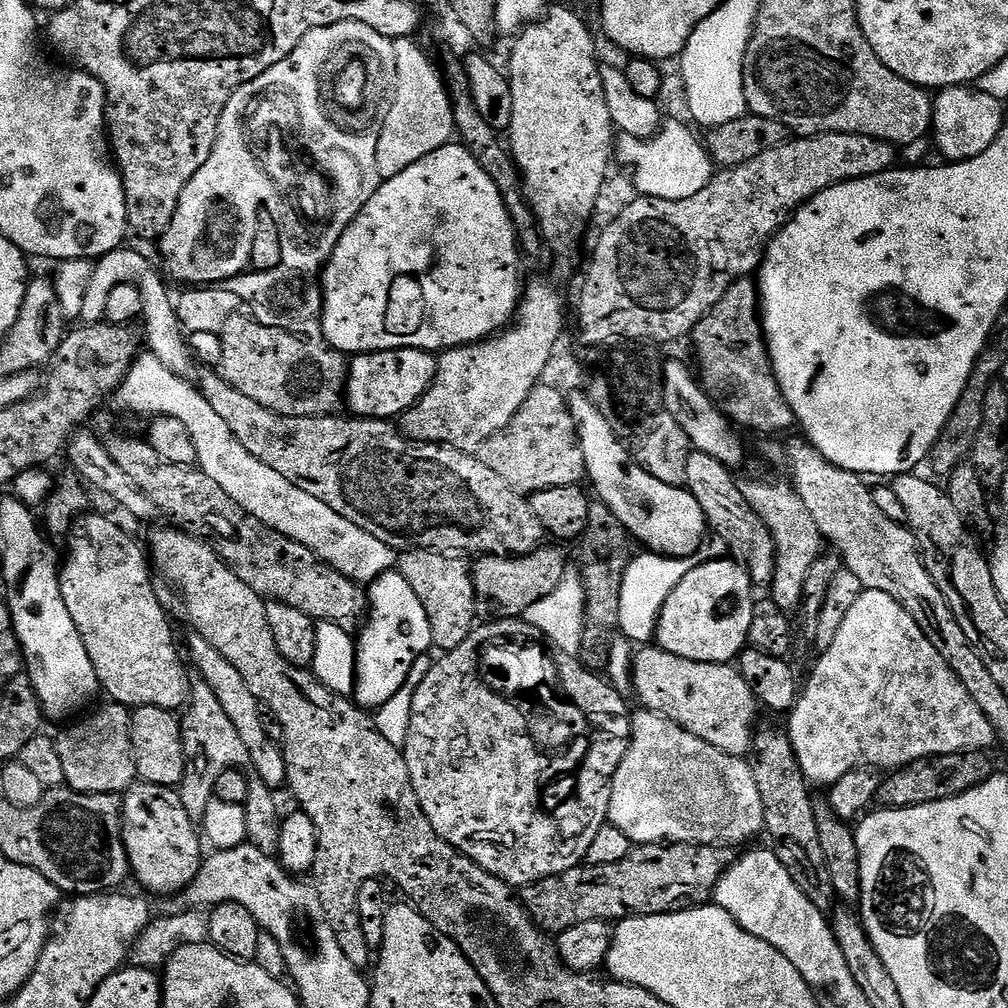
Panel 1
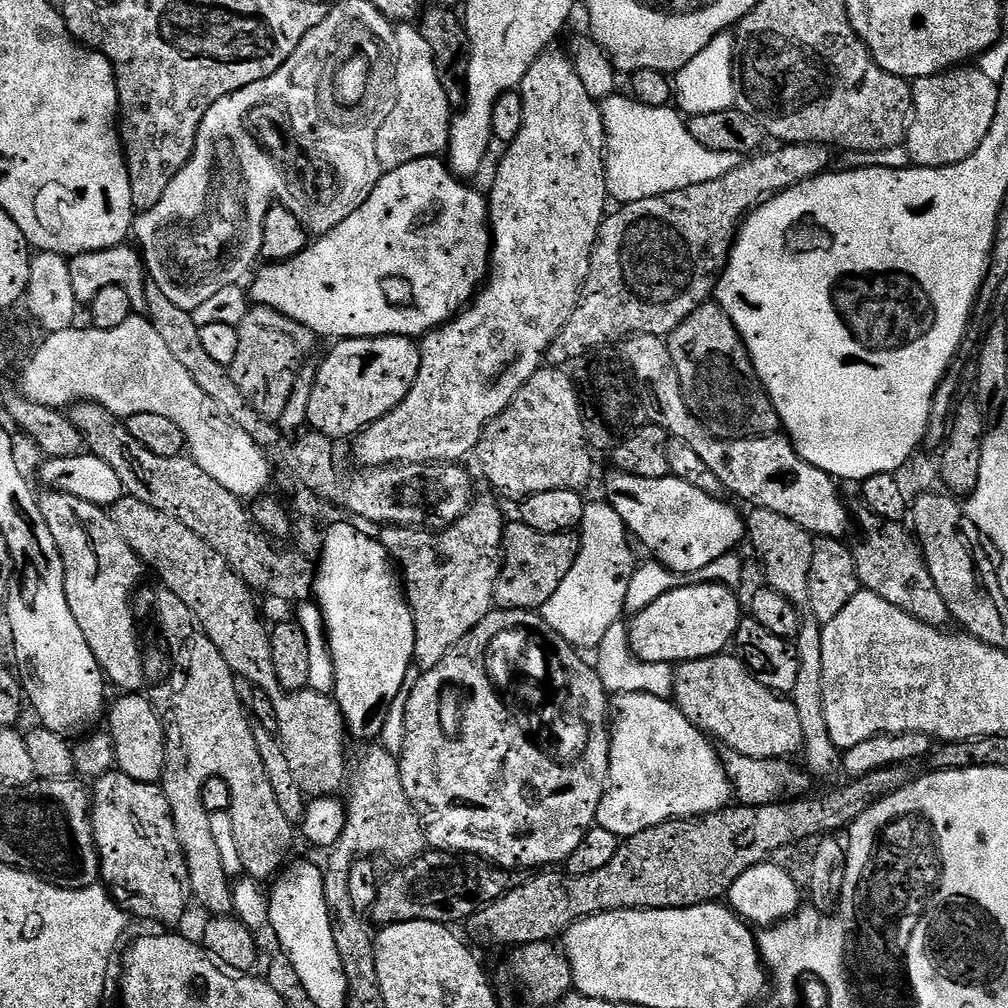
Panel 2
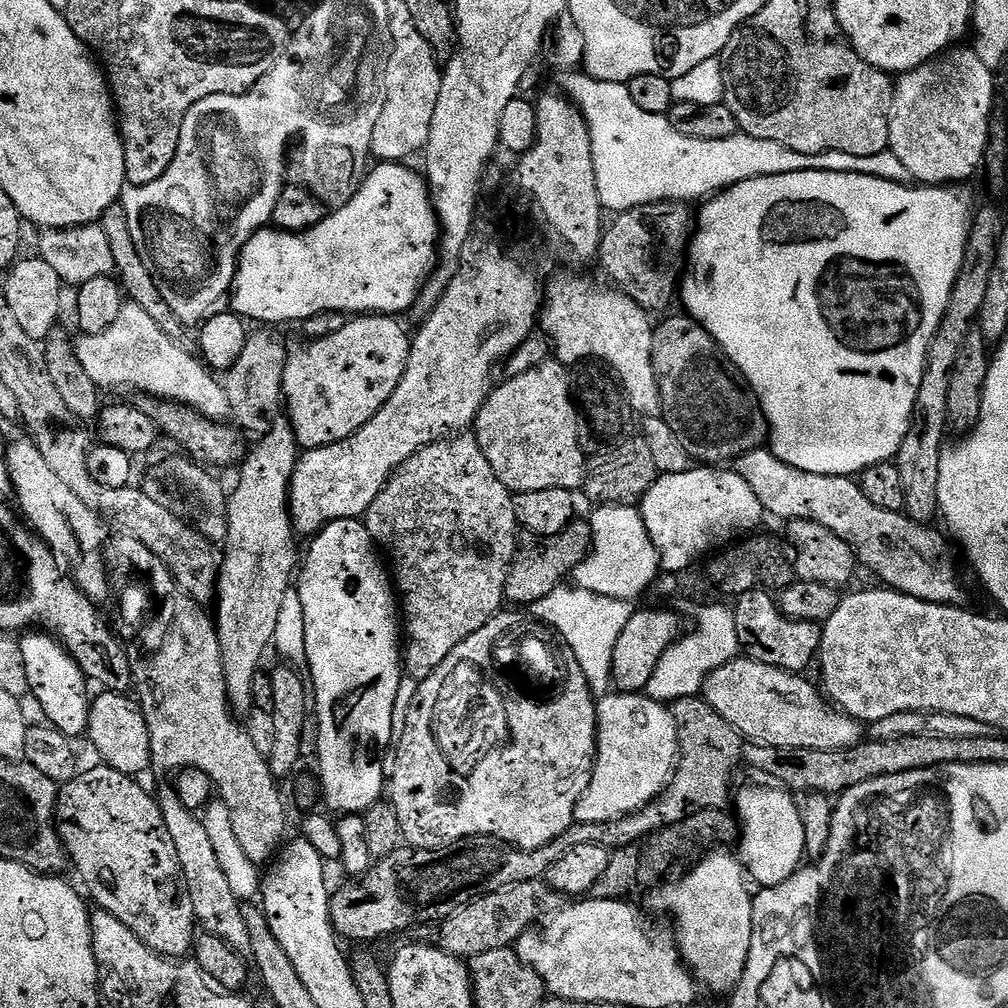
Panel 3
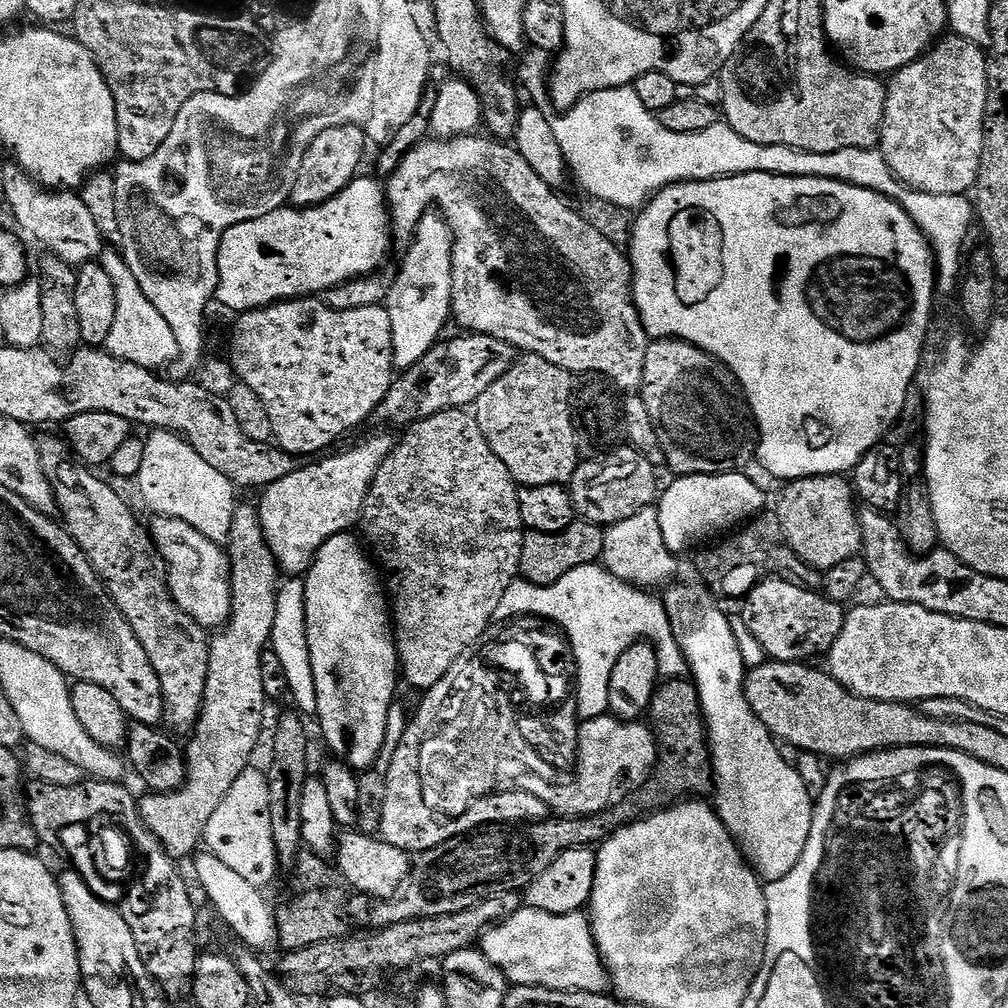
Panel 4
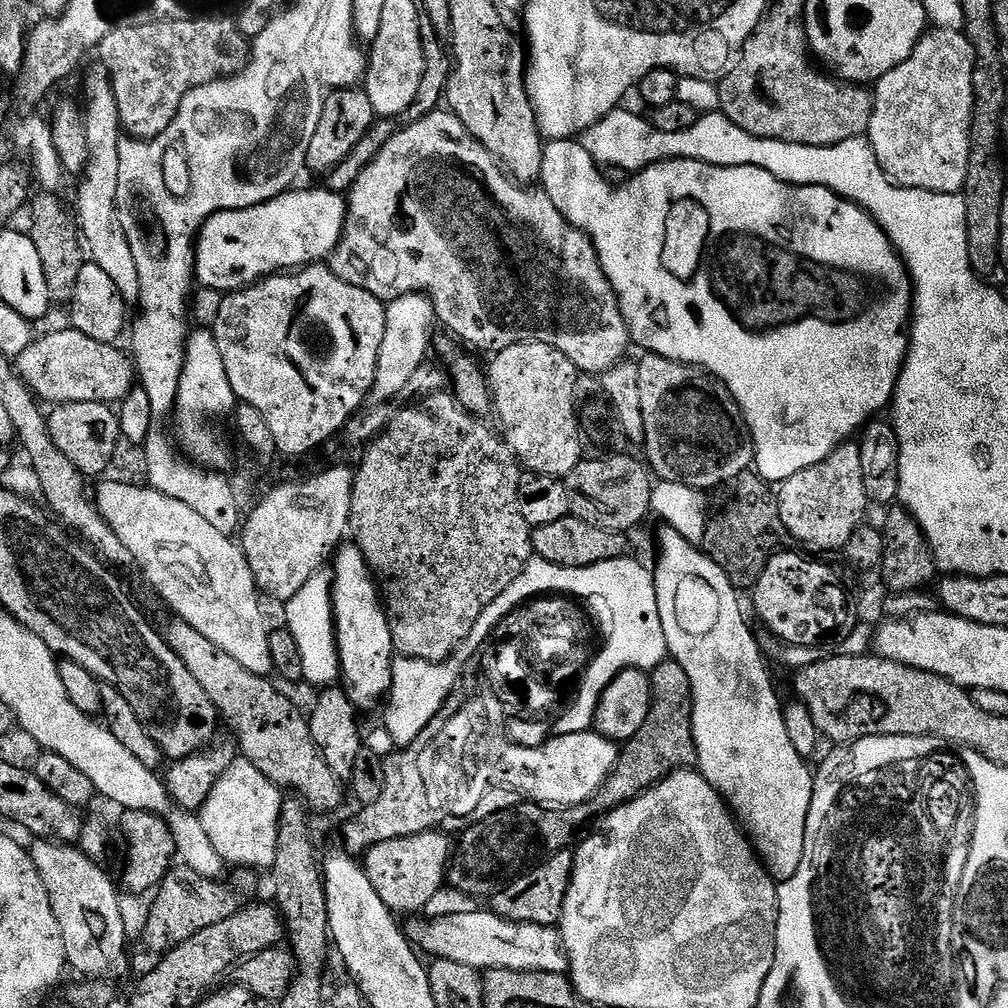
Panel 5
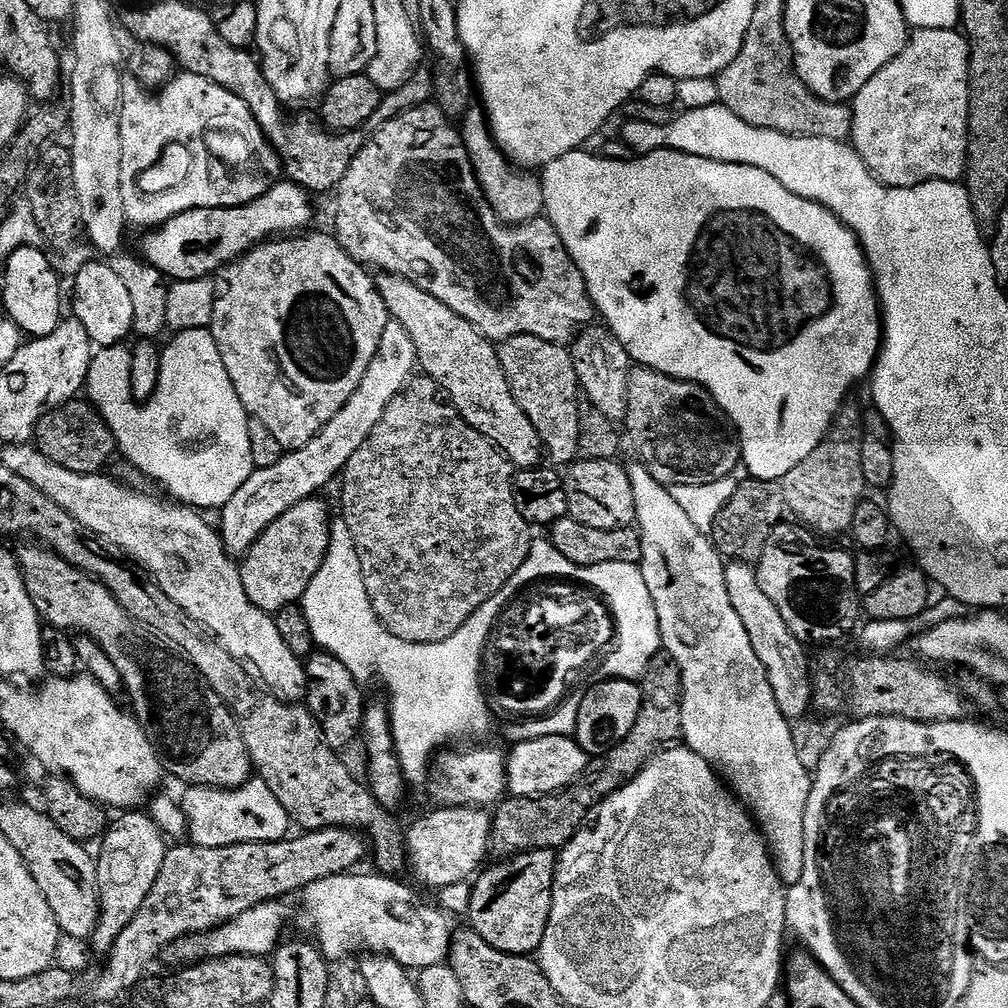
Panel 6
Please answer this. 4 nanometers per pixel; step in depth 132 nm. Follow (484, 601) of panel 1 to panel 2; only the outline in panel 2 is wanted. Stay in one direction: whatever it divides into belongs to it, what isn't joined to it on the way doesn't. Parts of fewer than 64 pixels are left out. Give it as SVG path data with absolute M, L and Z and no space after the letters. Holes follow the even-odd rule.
M519 522L504 525L504 546L498 582L494 586L493 605L500 608L517 608L517 613L524 614L527 608L543 609L546 602L562 586L562 578L570 574L570 566L578 558L580 537L575 531L542 534L530 530L530 526Z

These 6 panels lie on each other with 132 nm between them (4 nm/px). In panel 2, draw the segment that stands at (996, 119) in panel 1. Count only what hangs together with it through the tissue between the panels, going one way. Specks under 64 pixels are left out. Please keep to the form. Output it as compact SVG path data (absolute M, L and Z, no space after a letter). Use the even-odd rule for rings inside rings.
M957 66L911 81L911 86L912 114L906 137L909 161L921 168L941 168L970 158L994 122L999 83L986 78L978 66Z

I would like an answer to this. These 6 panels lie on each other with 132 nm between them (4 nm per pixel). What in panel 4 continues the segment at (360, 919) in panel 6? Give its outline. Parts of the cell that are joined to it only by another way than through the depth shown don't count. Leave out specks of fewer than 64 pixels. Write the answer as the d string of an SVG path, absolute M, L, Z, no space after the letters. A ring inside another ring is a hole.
M522 906L513 916L507 916L499 924L493 924L478 941L479 951L483 952L494 966L504 972L509 985L538 986L559 992L599 992L607 993L610 988L608 972L600 960L600 952L592 937L589 917L583 911L562 914L546 914L546 910L534 910Z

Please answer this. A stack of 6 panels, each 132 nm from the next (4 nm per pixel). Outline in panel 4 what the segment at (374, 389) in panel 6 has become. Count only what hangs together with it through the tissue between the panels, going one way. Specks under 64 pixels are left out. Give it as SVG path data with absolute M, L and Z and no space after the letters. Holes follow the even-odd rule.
M429 210L416 227L416 235L407 245L408 253L404 256L404 265L391 281L386 307L390 314L392 331L392 362L397 369L407 370L423 358L441 339L444 327L452 316L452 227L439 211Z

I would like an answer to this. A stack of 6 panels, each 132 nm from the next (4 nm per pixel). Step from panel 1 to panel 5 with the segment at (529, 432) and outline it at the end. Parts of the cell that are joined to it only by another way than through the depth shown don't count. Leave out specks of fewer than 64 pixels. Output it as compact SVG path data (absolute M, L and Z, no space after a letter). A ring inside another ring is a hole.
M522 342L506 346L506 350L495 353L489 360L492 361L486 364L486 375L492 395L492 412L500 419L499 431L508 451L529 473L567 478L582 459L582 437L574 410L574 386L578 375L574 362L570 362L570 358L562 354L562 350L546 346L546 342Z

